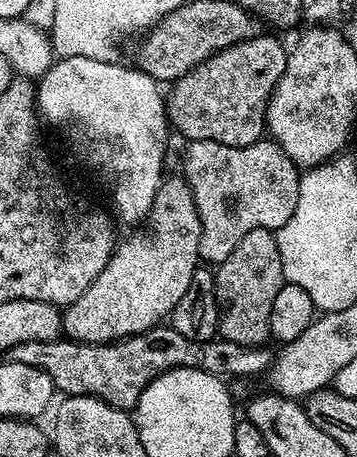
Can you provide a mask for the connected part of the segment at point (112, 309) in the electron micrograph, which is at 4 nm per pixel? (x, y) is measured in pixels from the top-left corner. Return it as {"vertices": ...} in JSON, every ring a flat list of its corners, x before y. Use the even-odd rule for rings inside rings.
{"vertices":[[165,177,154,196,154,204,146,215,148,234,136,234,119,243,112,251,112,258,98,272,94,284,78,296,63,311,62,330,73,342,118,342,135,334,144,334,161,325,171,315,182,296,193,289,196,278,196,265,201,265,200,257,200,217,194,204,194,196,183,177]]}

